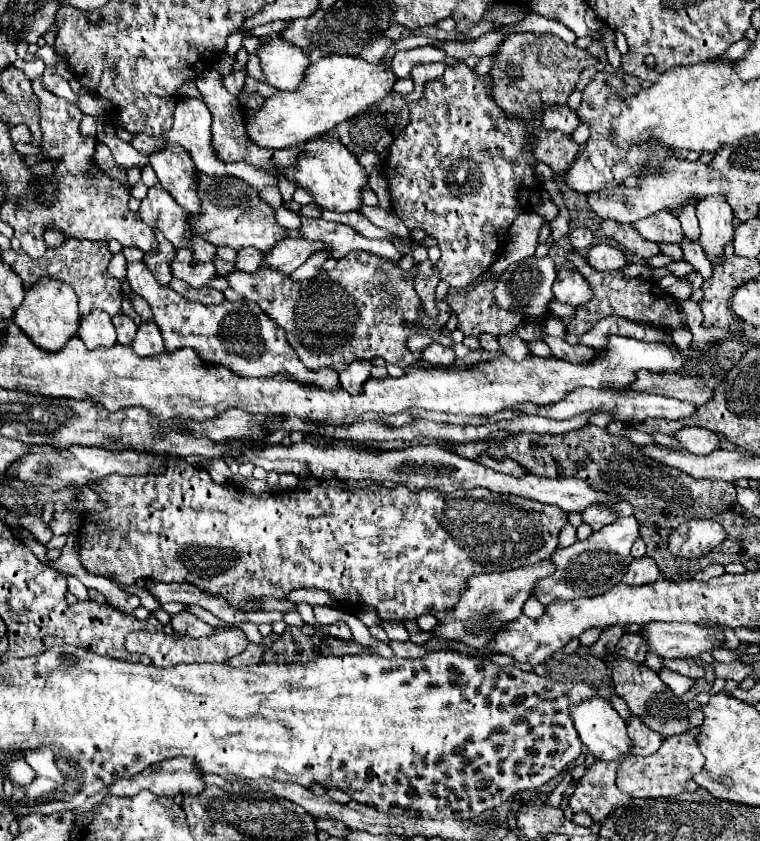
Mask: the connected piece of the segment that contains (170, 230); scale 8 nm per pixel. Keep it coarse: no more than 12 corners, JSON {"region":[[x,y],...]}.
{"region":[[152,186],[138,216],[188,248],[188,212]]}

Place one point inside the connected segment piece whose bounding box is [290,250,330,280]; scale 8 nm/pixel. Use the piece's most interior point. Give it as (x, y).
(313, 265)

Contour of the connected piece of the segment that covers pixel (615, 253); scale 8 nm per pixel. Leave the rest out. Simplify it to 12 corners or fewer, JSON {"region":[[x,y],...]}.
{"region":[[596,244],[588,264],[596,270],[620,270],[624,254],[610,244]]}

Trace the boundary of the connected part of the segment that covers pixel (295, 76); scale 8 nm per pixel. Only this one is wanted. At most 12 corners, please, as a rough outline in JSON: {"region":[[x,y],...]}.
{"region":[[284,38],[266,42],[258,56],[266,82],[296,90],[308,54]]}

